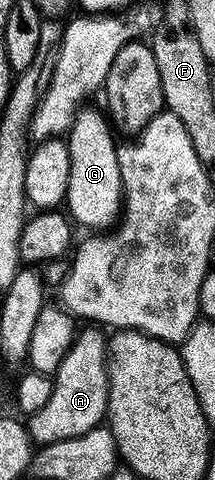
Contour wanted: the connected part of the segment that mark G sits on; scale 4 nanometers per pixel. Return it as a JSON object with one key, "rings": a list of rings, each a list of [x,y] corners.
{"rings":[[[78,109],[73,126],[67,135],[71,172],[67,176],[64,205],[69,206],[68,217],[78,227],[86,226],[89,232],[105,232],[123,213],[121,173],[117,159],[118,143],[113,142],[113,136],[109,132],[110,119],[100,109],[99,111],[85,109]]]}

